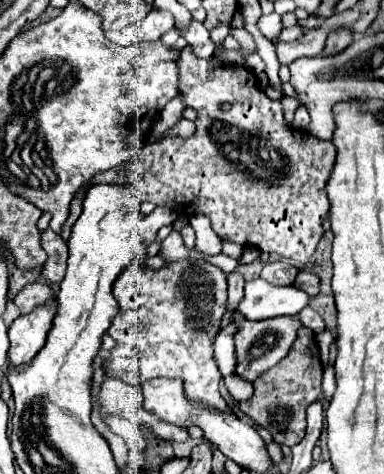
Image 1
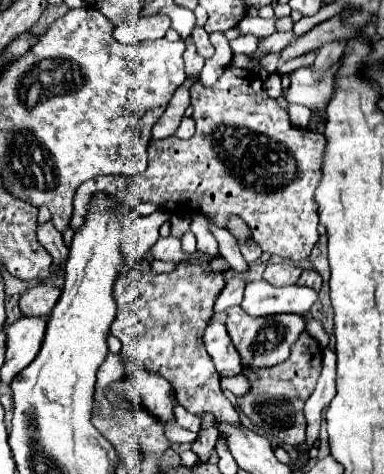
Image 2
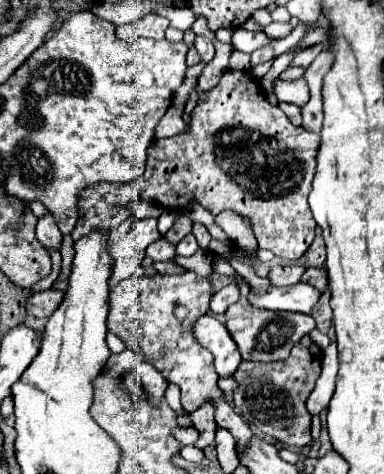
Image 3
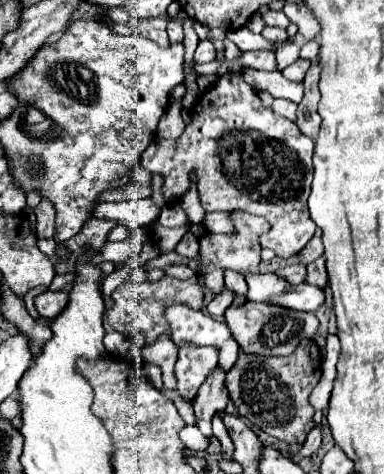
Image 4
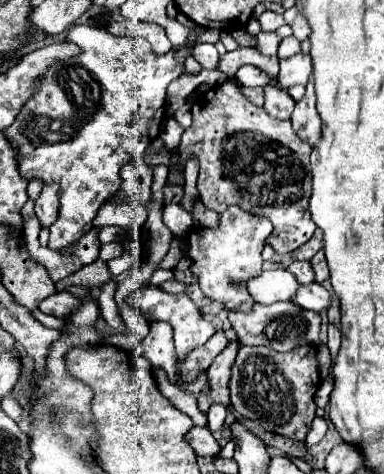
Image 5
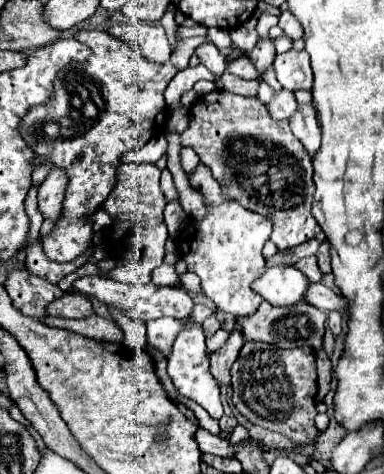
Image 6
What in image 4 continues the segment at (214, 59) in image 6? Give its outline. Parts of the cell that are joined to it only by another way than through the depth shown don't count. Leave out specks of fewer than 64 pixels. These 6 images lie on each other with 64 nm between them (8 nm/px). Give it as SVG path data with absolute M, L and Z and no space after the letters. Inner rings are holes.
M200 40L198 42L198 48L196 48L196 54L194 54L194 60L198 62L198 64L206 64L206 62L210 62L210 60L214 60L216 58L216 48L214 48L214 44L210 42L210 40Z

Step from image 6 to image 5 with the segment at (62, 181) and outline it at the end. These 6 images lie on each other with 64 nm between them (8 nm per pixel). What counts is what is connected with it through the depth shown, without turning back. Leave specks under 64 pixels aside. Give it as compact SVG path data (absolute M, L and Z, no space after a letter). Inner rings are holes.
M46 184L40 198L36 200L36 216L40 220L40 224L44 228L50 228L54 222L56 222L56 216L58 216L58 196L56 196L56 186L54 184Z

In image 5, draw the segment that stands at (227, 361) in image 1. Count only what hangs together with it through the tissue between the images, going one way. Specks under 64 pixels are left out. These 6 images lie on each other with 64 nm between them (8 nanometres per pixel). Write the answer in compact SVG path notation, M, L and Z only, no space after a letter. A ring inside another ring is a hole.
M148 286L144 290L144 294L140 294L136 300L138 300L138 304L142 306L144 312L148 310L156 320L164 320L164 322L168 322L172 326L174 331L174 345L176 352L178 352L178 358L184 356L184 352L190 352L192 348L198 348L202 344L206 344L218 332L218 328L214 328L208 320L204 320L204 316L198 310L198 306L186 294L172 296L168 292L160 292L154 286Z

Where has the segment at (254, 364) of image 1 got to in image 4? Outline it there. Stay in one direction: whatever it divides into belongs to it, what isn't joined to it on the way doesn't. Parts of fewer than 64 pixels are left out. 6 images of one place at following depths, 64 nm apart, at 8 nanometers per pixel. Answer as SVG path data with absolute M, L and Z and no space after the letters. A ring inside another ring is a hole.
M224 270L224 274L226 274L224 276L224 282L226 282L228 288L232 288L238 294L246 294L246 282L244 282L244 276L242 274L238 274L234 270ZM244 302L242 306L230 306L224 314L226 324L242 348L244 354L258 354L258 356L288 356L304 338L312 338L318 330L318 320L312 312L288 312L288 308L272 308L270 304L256 304L256 302Z

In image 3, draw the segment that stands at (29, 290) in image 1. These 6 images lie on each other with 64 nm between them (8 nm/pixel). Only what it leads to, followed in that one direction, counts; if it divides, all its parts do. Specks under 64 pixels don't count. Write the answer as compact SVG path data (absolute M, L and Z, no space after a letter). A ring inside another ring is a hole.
M56 288L34 292L26 300L26 312L32 314L32 316L36 316L36 318L50 316L60 306L62 298L64 298L64 292L56 290Z

